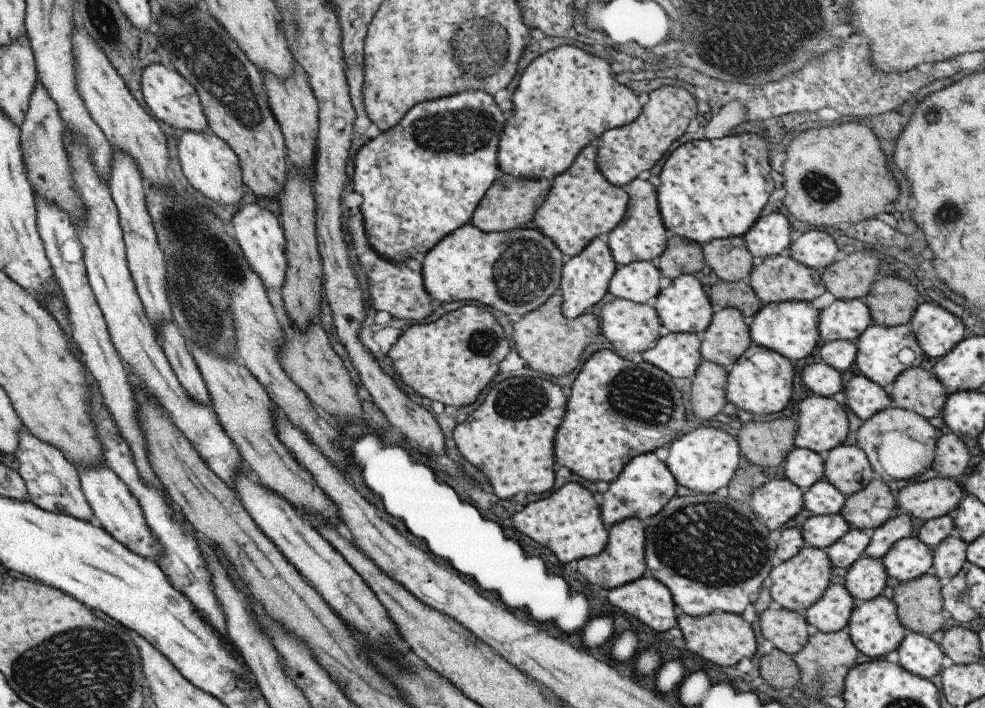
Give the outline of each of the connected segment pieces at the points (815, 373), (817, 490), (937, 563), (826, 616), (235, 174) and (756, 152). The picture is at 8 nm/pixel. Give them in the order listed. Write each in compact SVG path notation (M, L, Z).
M824 362L804 366L802 382L814 395L824 397L838 397L838 392L844 388L842 372Z
M825 478L804 490L804 508L815 515L834 515L841 512L846 497Z
M956 534L950 535L940 542L934 550L934 564L931 573L943 583L954 578L966 564L966 549L968 543Z
M831 584L822 598L809 606L803 615L813 631L833 633L847 626L855 605L856 601L845 585Z
M210 131L206 132L183 132L178 142L178 164L181 172L185 176L185 183L192 186L193 189L200 191L206 198L214 200L214 202L222 202L226 205L240 206L239 202L245 195L245 184L242 176L242 168L240 168L239 158L236 153L218 136Z
M756 133L728 135L719 139L705 138L703 140L693 140L682 144L682 146L679 148L676 148L676 150L674 150L672 154L668 156L668 160L666 160L661 173L656 179L659 212L664 226L668 230L669 234L681 236L686 240L697 242L700 245L706 244L707 242L716 239L743 237L744 234L746 234L746 232L748 232L748 230L750 230L750 228L754 226L754 223L760 218L760 213L764 207L768 207L770 194L774 192L774 183L778 178L775 176L775 173L770 166L769 156L772 150L774 151L776 148L778 150L780 149L780 147L772 145L772 142L768 142L766 138L762 138L762 136L758 136Z

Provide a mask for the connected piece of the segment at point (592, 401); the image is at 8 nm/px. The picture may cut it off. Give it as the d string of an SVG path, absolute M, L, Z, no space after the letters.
M610 349L600 350L584 362L571 389L564 420L554 438L554 454L560 466L566 466L584 480L614 482L632 458L670 445L686 424L683 394L674 386L670 374L650 362L636 364L626 360Z

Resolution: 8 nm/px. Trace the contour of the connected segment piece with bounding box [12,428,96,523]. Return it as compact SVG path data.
M26 428L18 432L18 438L20 438L20 444L12 463L26 484L30 501L46 512L66 514L84 522L95 523L94 512L82 492L77 468L64 458L64 454L58 448L40 442Z

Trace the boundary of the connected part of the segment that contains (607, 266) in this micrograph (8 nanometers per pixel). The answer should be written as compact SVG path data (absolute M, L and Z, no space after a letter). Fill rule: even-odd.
M595 238L586 248L576 256L567 258L562 268L562 280L558 291L564 302L562 302L562 314L566 318L578 318L587 308L594 306L604 298L610 286L610 280L617 269L608 244L600 238Z

